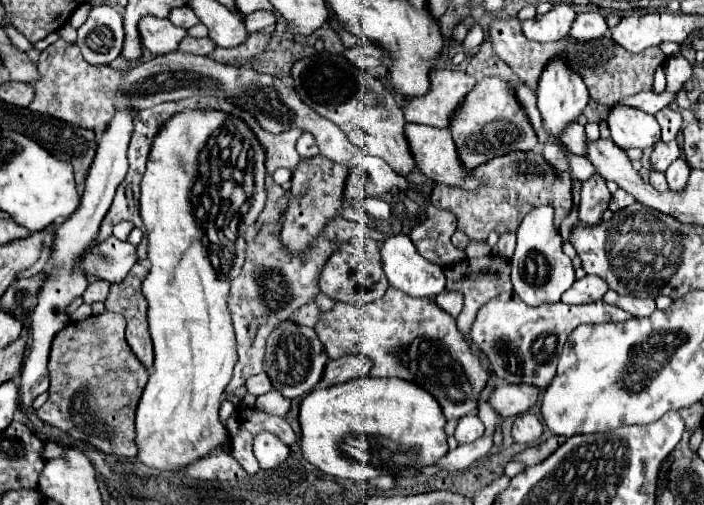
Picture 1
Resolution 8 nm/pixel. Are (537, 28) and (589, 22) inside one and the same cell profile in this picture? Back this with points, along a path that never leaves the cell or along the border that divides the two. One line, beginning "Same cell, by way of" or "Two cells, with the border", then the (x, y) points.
Two cells, with the border (568, 37), (568, 33), (571, 31), (573, 22), (575, 22), (575, 18), (578, 15)

